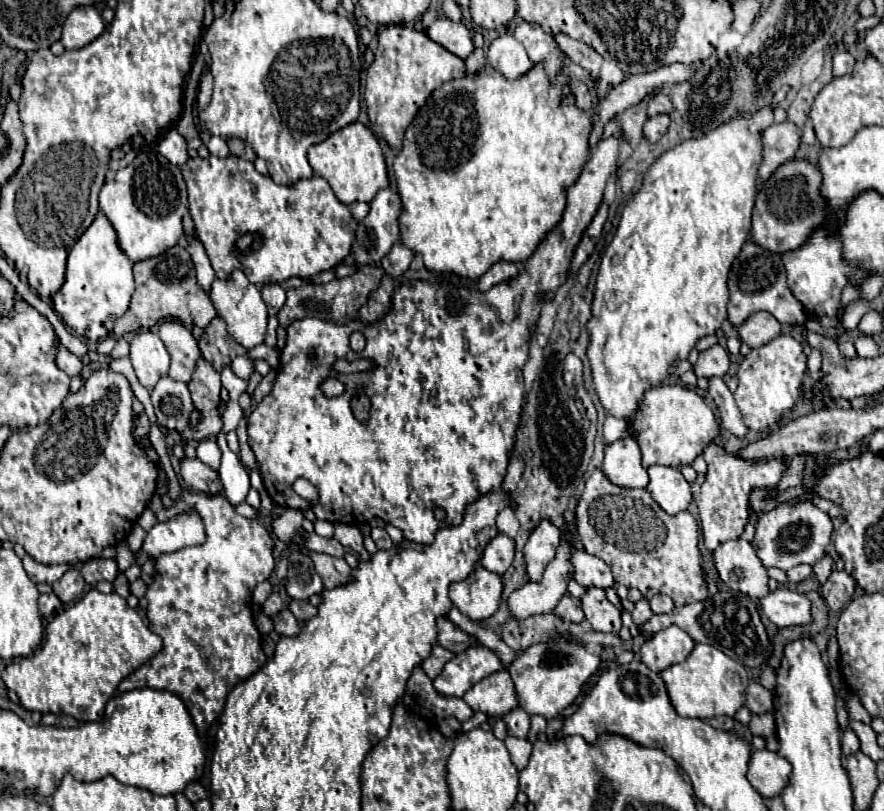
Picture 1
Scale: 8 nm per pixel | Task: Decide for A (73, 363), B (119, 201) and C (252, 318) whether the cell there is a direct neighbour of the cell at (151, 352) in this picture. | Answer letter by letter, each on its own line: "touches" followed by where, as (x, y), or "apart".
A: apart
B: apart
C: apart

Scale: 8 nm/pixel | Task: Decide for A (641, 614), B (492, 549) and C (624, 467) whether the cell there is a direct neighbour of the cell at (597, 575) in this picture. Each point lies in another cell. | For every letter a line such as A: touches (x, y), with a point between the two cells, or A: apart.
A: apart
B: apart
C: apart

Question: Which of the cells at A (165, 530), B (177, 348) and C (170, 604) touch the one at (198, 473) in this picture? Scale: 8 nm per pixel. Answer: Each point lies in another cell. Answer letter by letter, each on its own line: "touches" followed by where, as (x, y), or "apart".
A: apart
B: apart
C: touches (202, 493)

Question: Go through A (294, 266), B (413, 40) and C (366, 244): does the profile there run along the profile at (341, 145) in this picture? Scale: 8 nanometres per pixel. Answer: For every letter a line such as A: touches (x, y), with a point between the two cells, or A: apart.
A: touches (331, 189)
B: touches (374, 134)
C: touches (377, 192)

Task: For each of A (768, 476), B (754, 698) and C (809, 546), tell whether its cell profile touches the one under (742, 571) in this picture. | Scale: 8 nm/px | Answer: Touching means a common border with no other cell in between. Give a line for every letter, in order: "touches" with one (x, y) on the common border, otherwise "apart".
A: touches (725, 541)
B: apart
C: touches (757, 556)

